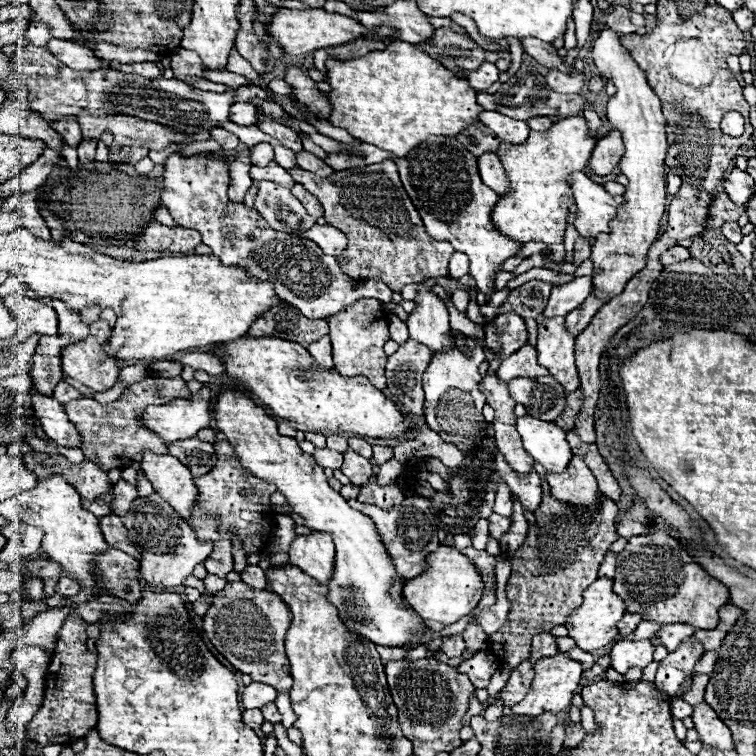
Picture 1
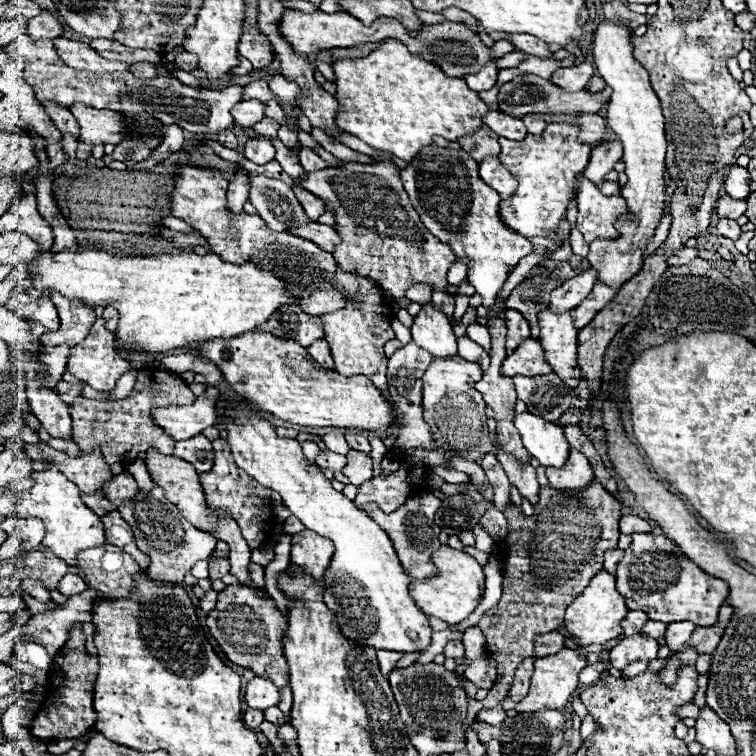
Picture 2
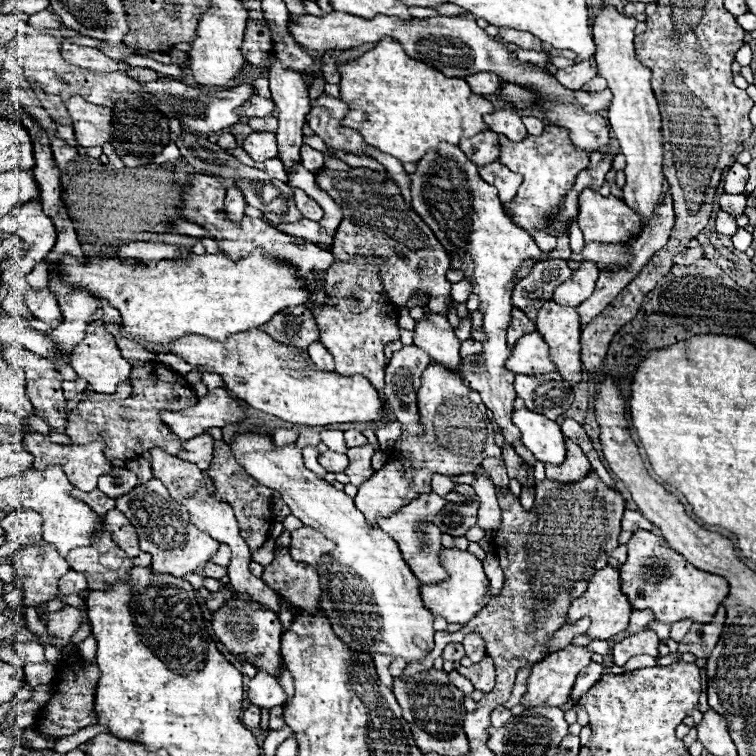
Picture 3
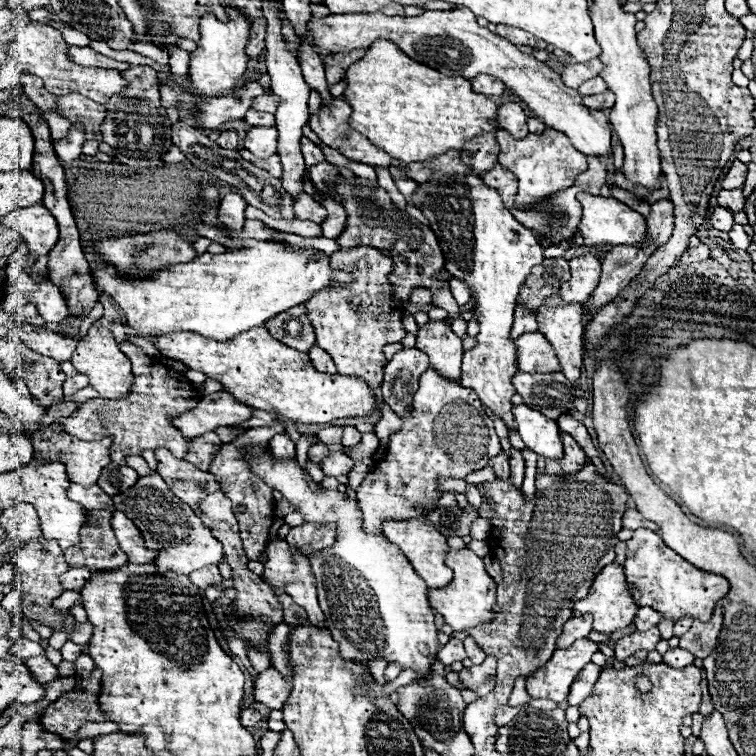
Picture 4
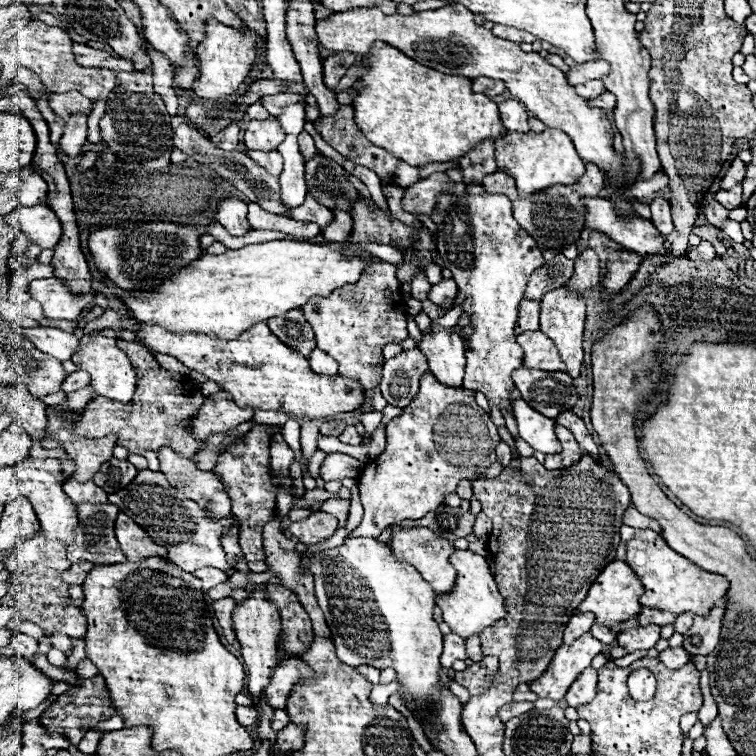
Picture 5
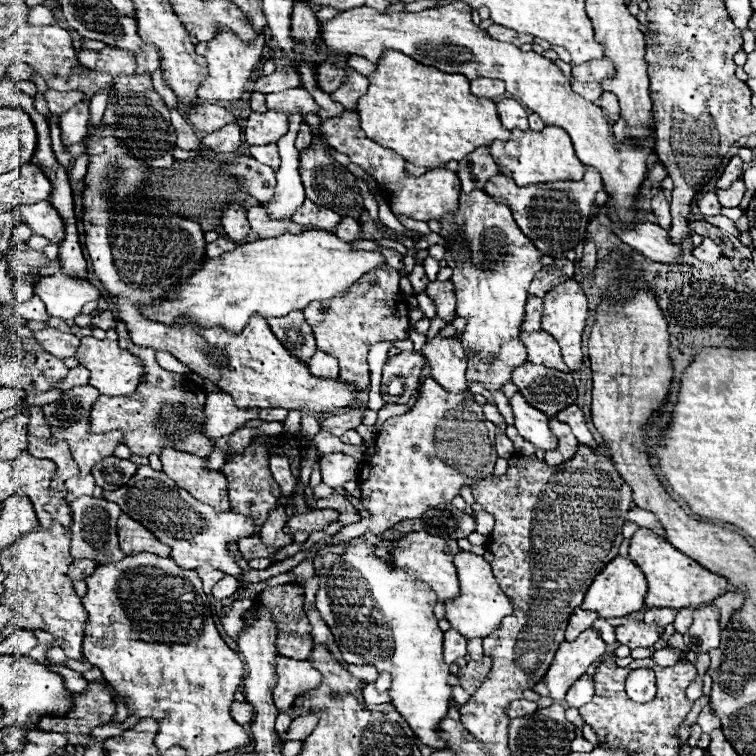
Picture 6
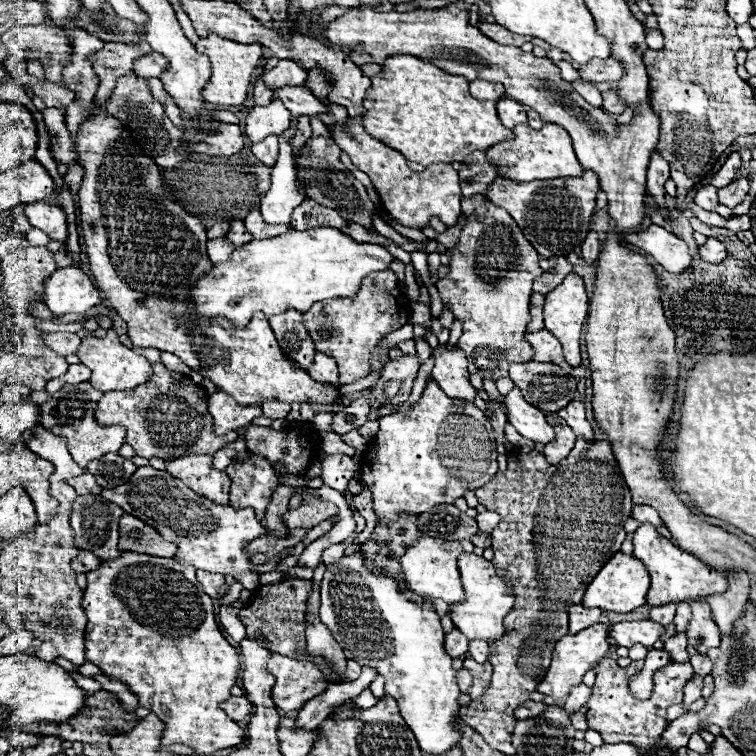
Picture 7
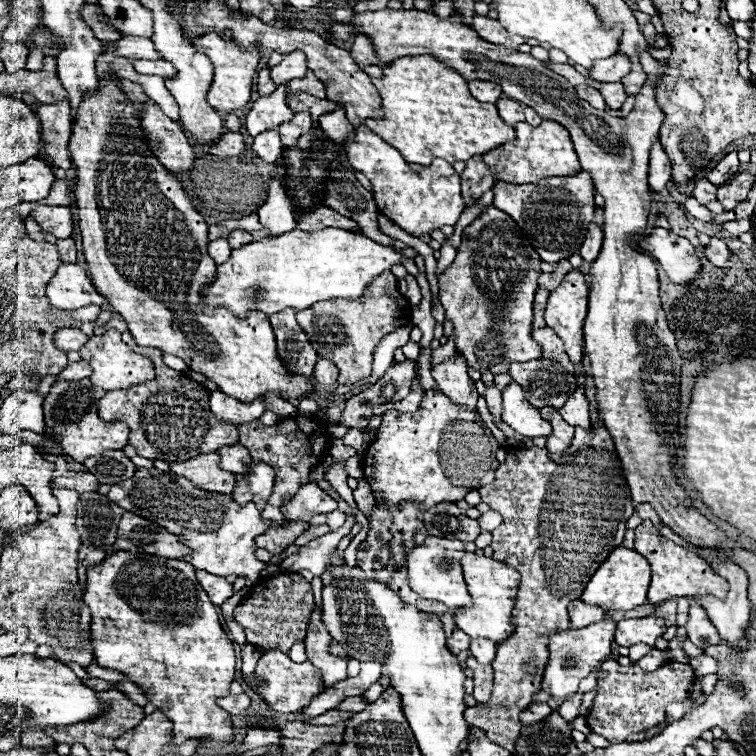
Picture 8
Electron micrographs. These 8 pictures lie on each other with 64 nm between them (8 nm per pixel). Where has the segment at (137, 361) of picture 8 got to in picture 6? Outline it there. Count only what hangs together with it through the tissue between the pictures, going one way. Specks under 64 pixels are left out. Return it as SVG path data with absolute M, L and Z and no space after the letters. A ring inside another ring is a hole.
M112 328L106 330L104 340L84 336L80 340L80 348L78 348L74 358L80 362L80 366L84 366L92 372L90 374L90 384L94 388L98 388L104 396L130 396L132 392L136 392L136 386L142 380L142 370L144 370L142 362L136 356L132 356L130 352L118 348L118 336Z

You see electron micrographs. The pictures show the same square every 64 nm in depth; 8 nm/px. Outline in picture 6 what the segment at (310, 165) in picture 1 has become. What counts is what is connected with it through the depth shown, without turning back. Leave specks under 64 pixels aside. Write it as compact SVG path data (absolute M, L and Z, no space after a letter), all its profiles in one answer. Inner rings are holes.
M302 122L300 132L298 132L298 138L296 138L296 148L298 150L304 150L304 148L310 148L310 144L312 144L312 134L308 130L308 124Z

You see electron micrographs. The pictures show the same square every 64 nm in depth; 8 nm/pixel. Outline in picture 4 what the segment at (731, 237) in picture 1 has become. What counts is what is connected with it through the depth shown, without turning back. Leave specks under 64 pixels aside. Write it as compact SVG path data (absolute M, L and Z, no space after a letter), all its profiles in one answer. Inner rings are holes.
M716 206L716 208L710 210L710 222L720 232L730 232L732 226L734 226L732 212L728 212L726 208L720 208L720 206Z

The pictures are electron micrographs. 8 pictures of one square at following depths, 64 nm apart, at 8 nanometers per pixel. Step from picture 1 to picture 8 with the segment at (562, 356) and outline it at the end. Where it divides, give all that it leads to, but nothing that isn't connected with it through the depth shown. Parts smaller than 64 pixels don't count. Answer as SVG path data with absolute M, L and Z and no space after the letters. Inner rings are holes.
M572 270L572 272L566 274L564 282L554 292L550 292L548 304L546 304L546 310L544 310L544 320L546 320L546 326L552 328L560 336L560 340L564 340L566 354L574 364L578 364L580 358L582 358L582 346L584 346L582 326L584 326L586 310L588 310L588 286L586 286L586 280L578 270Z

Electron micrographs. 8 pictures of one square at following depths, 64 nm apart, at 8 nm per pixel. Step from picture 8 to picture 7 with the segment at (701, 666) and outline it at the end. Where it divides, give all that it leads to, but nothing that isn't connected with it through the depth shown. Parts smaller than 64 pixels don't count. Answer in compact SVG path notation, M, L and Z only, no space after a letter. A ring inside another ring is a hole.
M695 654L690 656L690 664L694 669L695 674L706 676L712 671L712 661L707 655Z

